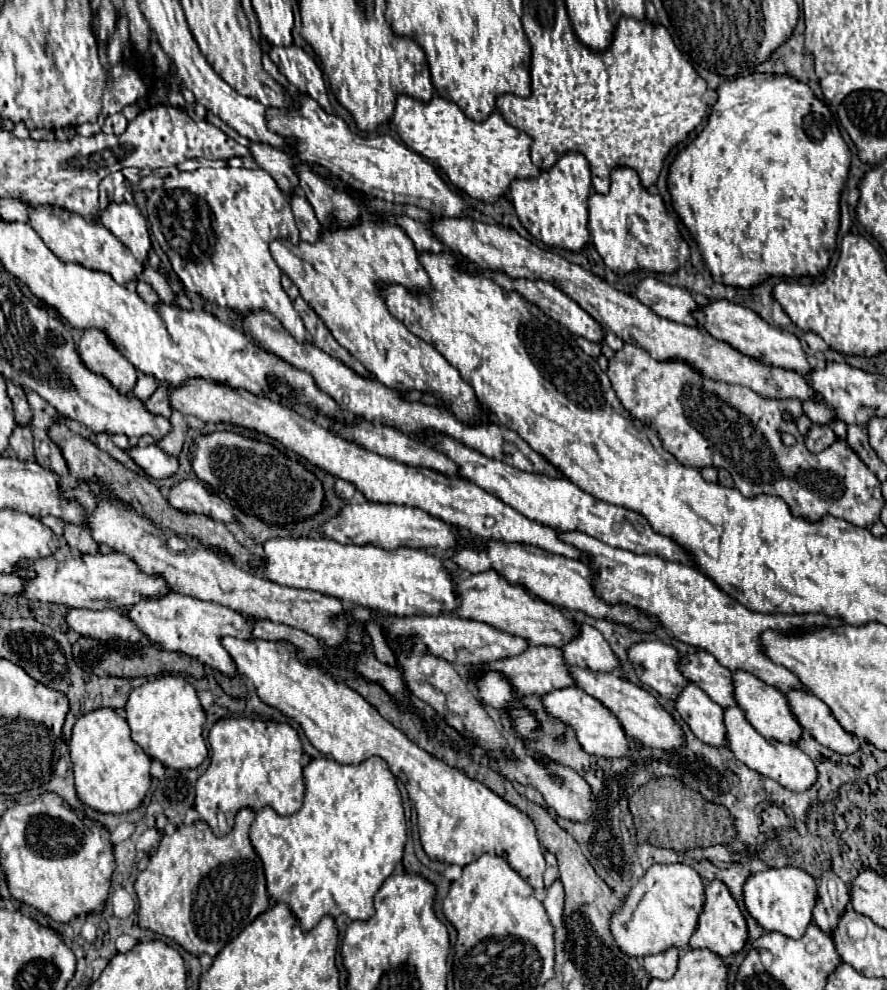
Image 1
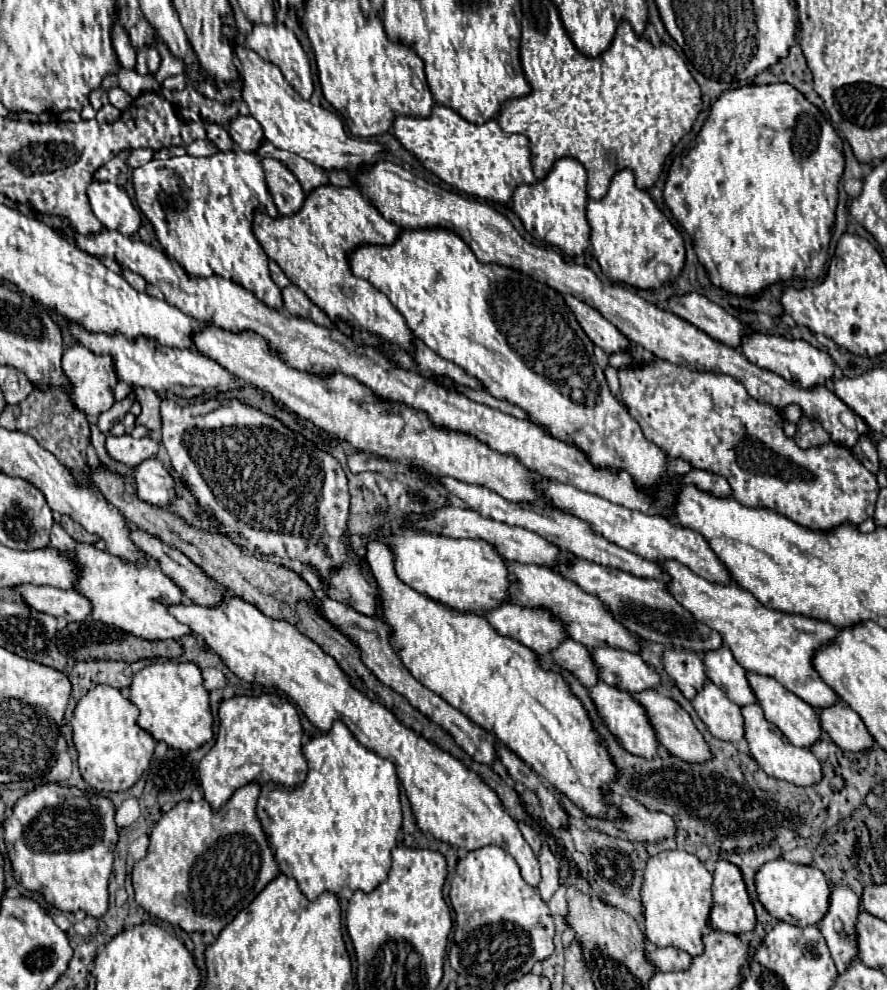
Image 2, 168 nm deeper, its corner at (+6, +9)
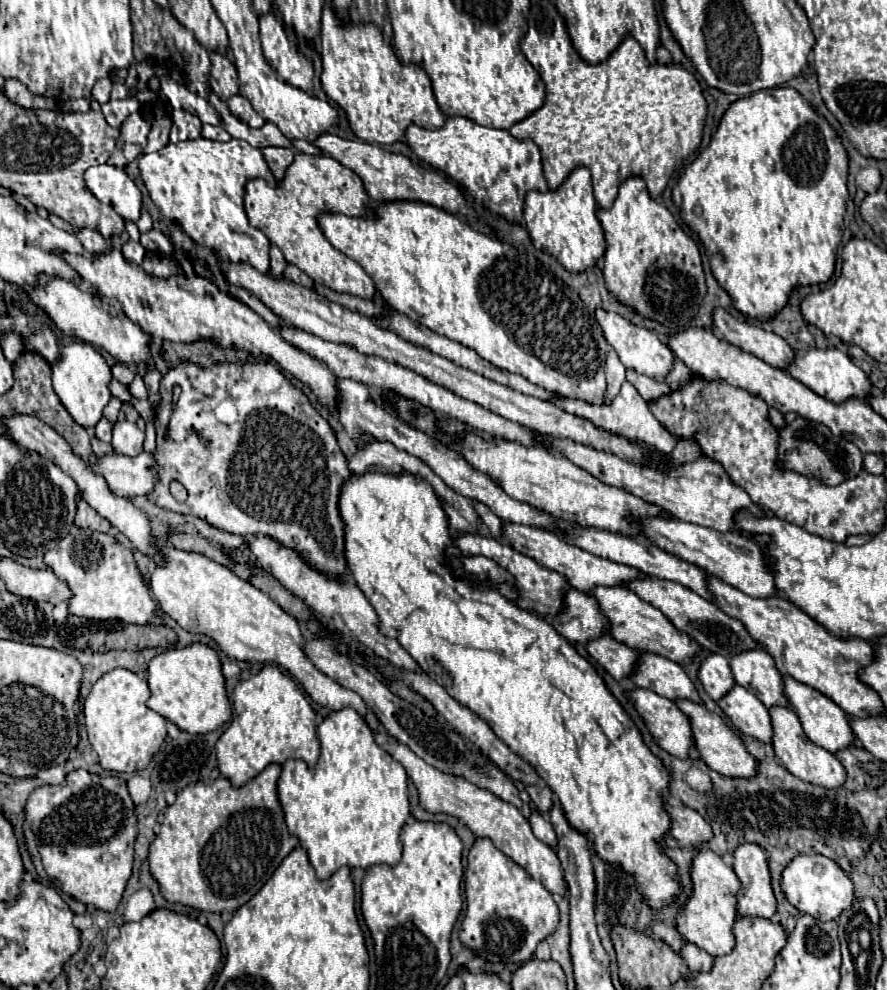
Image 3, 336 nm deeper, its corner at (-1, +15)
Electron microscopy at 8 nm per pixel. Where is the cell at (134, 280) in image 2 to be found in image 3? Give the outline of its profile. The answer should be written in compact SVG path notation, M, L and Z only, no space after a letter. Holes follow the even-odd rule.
M128 240L124 246L122 246L122 254L124 254L124 258L128 260L128 262L132 262L132 264L142 264L142 260L144 260L144 254L146 254L146 250L138 244L138 242L132 242L132 240Z

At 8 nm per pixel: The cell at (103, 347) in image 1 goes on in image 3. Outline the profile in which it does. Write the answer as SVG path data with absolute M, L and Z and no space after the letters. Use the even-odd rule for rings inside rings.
M70 342L68 346L64 346L62 358L58 360L58 364L52 364L52 382L60 402L80 426L90 428L98 424L98 420L102 418L104 406L112 398L110 394L112 370L106 358L94 346L86 342Z

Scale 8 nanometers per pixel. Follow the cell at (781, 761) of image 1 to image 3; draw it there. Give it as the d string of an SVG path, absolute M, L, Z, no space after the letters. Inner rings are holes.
M772 706L772 708L768 708L768 714L770 714L770 718L772 718L772 730L774 730L774 734L772 734L774 754L776 754L776 758L782 762L782 766L784 766L790 774L794 774L796 778L800 778L800 780L804 780L804 782L822 786L822 788L840 788L840 786L844 784L846 772L844 772L842 764L838 762L838 758L836 758L832 752L828 752L828 750L812 744L812 742L806 738L804 730L802 730L802 726L800 726L798 716L796 716L790 708Z

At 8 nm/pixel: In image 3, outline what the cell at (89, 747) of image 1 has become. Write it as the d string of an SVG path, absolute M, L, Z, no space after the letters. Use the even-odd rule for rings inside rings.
M124 668L104 674L84 702L88 740L98 754L100 766L114 774L132 774L146 768L166 738L166 720L146 706L150 690L144 678Z

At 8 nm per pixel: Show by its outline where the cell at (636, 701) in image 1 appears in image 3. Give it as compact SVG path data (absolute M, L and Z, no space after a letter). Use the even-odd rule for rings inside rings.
M674 700L676 706L680 708L680 712L690 720L690 728L692 728L692 742L694 742L694 750L700 754L702 762L710 768L720 772L722 776L730 776L730 778L738 778L738 776L754 776L754 768L756 768L756 758L748 754L748 750L744 748L744 744L738 740L738 736L722 722L720 716L708 712L704 706L692 702L692 700Z

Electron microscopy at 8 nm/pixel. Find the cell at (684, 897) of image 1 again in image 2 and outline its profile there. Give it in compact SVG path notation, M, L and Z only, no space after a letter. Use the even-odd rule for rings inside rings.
M667 850L649 858L645 866L645 882L641 888L647 940L659 948L675 946L689 952L691 956L703 954L701 938L709 928L709 912L713 906L711 886L713 874L693 854Z

